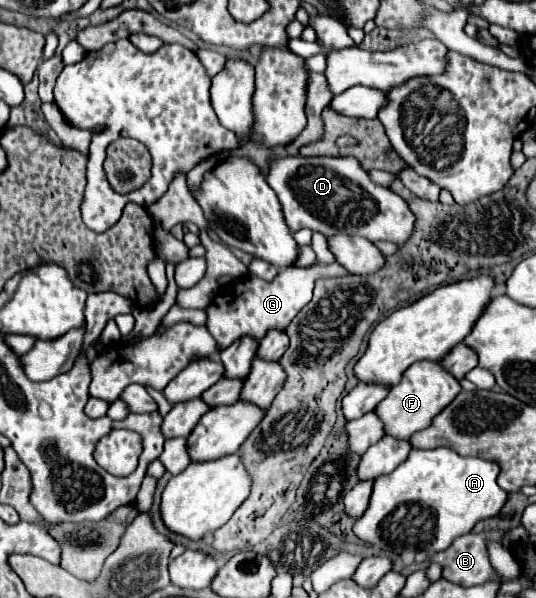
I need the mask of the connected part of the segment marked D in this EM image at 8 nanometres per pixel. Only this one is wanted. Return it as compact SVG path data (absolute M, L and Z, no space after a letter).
M276 157L270 159L266 181L276 191L292 233L308 227L326 237L346 233L404 245L414 229L414 213L406 201L388 187L376 185L352 157Z

